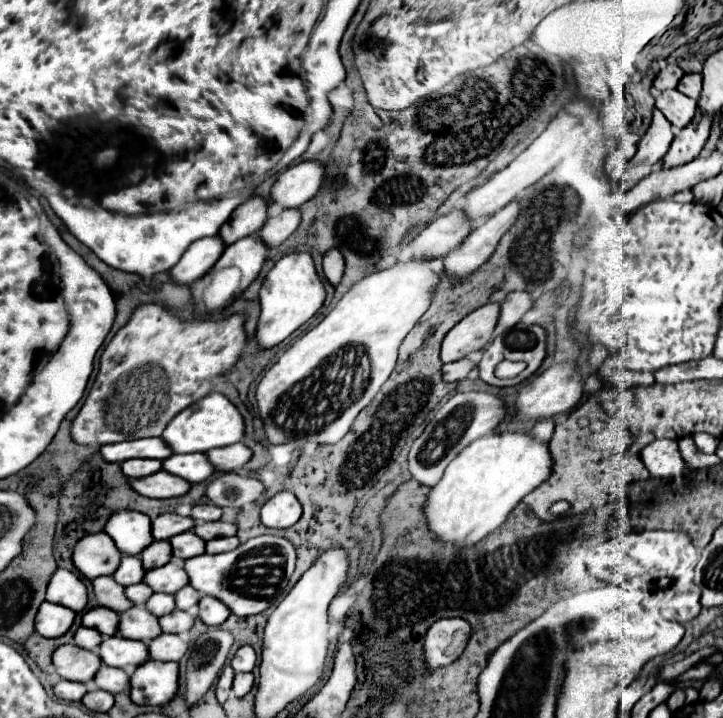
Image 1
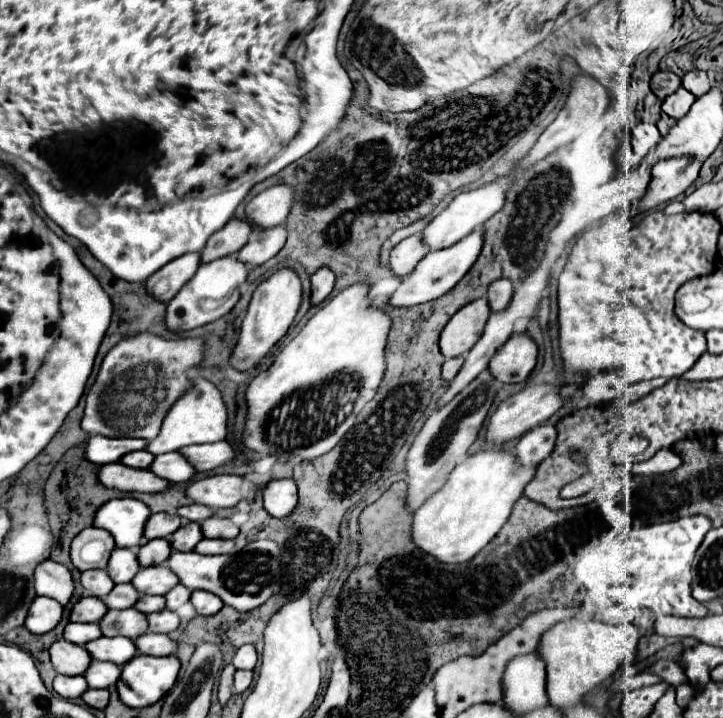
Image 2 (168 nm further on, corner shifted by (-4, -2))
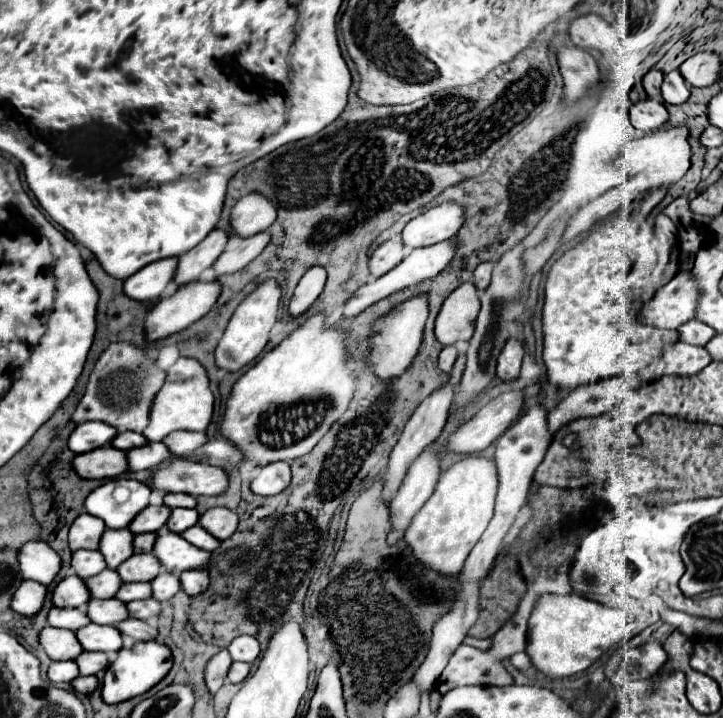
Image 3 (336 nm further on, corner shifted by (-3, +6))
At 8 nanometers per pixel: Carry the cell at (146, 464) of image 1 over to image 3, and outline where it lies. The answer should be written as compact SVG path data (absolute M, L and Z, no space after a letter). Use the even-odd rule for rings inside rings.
M121 432L119 438L115 438L115 442L111 442L113 448L119 448L119 450L133 450L133 448L141 448L145 446L147 440L143 438L143 434L131 434L131 432Z

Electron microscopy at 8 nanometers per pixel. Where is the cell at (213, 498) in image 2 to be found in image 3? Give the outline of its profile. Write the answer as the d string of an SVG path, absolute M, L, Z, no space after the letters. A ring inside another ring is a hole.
M173 456L171 462L163 462L163 466L157 466L157 470L153 474L153 484L155 484L155 488L165 490L165 492L185 492L191 496L219 496L229 488L229 476L219 466L189 462L185 458Z

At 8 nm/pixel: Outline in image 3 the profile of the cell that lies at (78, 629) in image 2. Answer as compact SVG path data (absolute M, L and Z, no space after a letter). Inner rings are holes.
M51 608L49 612L49 626L53 628L65 628L75 632L89 622L91 620L87 618L87 612L83 608Z

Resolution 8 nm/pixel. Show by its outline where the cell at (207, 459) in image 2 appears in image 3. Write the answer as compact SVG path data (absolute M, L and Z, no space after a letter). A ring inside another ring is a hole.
M175 432L167 438L163 438L163 442L175 456L189 456L191 452L195 452L207 444L207 434L203 434L203 432Z

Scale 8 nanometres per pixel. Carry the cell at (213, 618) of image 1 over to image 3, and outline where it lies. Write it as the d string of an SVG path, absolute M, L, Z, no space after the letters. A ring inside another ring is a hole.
M189 570L181 574L181 586L187 596L199 596L209 588L209 574L207 570Z

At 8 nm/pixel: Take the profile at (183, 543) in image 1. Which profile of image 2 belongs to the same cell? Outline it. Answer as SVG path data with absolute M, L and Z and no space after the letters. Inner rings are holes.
M188 522L186 526L180 526L180 530L176 530L176 534L170 534L168 536L168 542L174 550L178 552L190 552L194 550L194 546L202 540L202 530L200 530L200 524L196 522Z

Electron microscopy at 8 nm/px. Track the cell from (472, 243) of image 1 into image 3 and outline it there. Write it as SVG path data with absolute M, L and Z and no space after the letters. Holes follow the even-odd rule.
M455 238L443 240L443 242L433 244L433 246L415 248L401 264L397 264L393 270L389 270L389 272L387 272L385 276L381 276L377 282L371 282L371 284L361 286L361 288L353 294L353 298L347 302L347 308L345 308L343 316L345 316L345 318L357 316L357 314L363 312L367 306L371 306L371 304L375 304L375 302L387 298L387 296L391 296L391 294L395 294L395 292L399 292L399 290L411 288L411 286L415 286L415 284L419 284L419 282L423 282L423 280L433 280L437 274L441 274L441 272L453 262L453 258L455 258L455 254L457 254L457 248L459 248L459 244L457 244Z

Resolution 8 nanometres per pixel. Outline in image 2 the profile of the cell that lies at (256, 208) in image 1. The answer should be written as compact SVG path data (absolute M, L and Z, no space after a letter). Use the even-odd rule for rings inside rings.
M232 218L222 230L218 230L216 234L212 234L212 238L208 238L206 248L200 252L200 262L208 264L218 258L236 254L248 240L248 234L250 234L250 224L246 220Z

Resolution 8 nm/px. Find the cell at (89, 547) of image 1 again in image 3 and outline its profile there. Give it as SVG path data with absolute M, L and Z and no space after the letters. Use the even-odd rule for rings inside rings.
M81 514L79 518L75 518L75 522L71 524L71 530L69 530L71 552L97 550L103 532L105 532L105 522L101 522L99 518L95 518L91 514Z

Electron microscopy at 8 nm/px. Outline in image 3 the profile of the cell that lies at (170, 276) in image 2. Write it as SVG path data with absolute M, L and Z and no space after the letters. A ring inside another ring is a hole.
M163 258L163 262L153 262L151 266L139 270L139 274L133 274L129 280L125 280L123 288L129 298L135 298L139 302L159 300L161 294L167 292L173 284L177 260L179 258Z

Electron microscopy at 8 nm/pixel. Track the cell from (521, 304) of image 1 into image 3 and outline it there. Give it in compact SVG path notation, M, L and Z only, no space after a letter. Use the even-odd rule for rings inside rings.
M483 262L483 264L477 266L473 284L477 286L479 292L483 292L483 290L489 288L489 284L491 284L491 274L493 274L493 264L491 264L491 262Z

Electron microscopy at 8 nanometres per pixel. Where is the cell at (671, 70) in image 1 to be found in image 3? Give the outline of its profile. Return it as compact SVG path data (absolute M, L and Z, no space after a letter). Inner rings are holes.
M649 70L643 78L643 86L645 86L645 92L651 96L651 98L659 98L659 88L661 88L661 82L663 82L663 72L661 70Z

